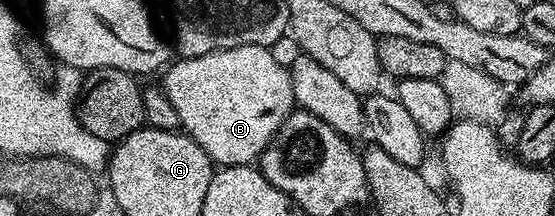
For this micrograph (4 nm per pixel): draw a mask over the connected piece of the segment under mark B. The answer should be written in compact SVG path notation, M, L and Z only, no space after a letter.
M264 45L181 57L164 70L163 76L163 88L179 115L180 128L207 151L210 161L221 167L247 165L260 158L277 128L295 109L289 70L275 63Z

